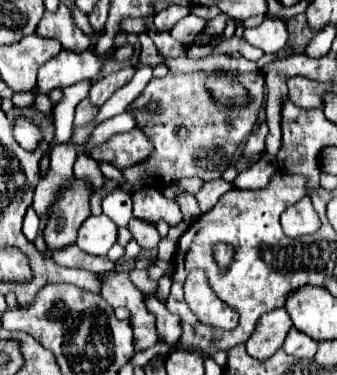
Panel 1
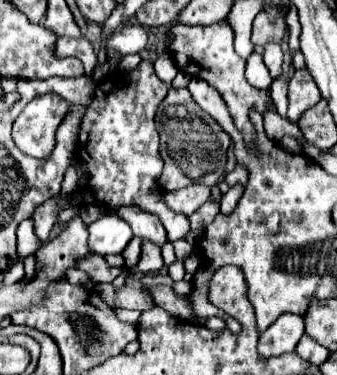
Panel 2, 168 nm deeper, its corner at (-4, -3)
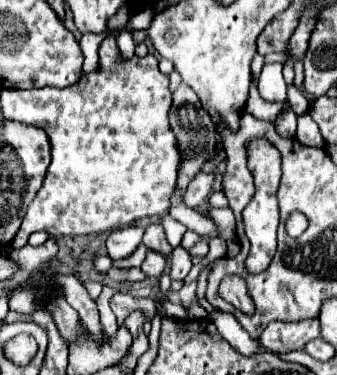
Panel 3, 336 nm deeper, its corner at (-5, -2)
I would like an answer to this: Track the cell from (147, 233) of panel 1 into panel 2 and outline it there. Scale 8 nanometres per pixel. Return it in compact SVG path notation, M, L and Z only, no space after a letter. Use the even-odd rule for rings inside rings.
M143 242L143 250L141 250L141 260L135 266L139 272L147 274L147 272L157 272L163 268L163 258L161 258L161 248L151 244L151 242Z

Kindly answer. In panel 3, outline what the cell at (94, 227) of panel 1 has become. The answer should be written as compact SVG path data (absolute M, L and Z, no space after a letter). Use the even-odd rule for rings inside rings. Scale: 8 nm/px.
M126 227L126 229L116 229L106 237L106 249L108 255L116 259L128 257L140 243L142 243L142 233L144 227Z

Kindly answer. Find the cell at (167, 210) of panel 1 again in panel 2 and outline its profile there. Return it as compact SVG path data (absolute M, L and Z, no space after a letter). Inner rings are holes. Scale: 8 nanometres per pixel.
M121 208L117 214L125 222L129 222L129 226L133 228L133 234L139 236L141 240L155 242L157 246L163 246L167 242L167 232L165 232L165 228L161 226L161 222L157 220L155 214L141 212L137 208Z

